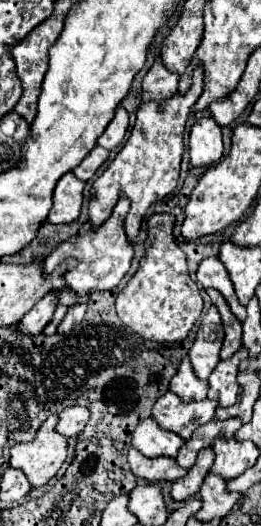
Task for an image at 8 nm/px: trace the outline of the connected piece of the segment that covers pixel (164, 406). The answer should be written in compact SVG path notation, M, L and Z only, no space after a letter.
M169 391L161 395L153 405L153 417L163 429L173 431L187 441L199 425L213 419L217 405L219 403L213 399L185 403L175 393Z

